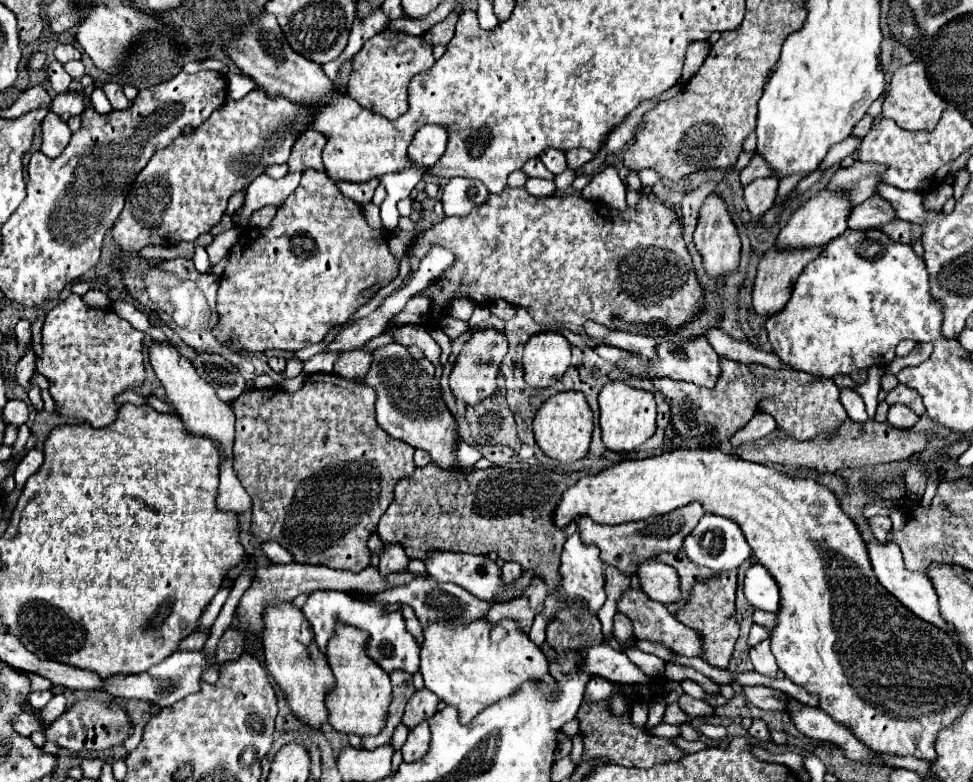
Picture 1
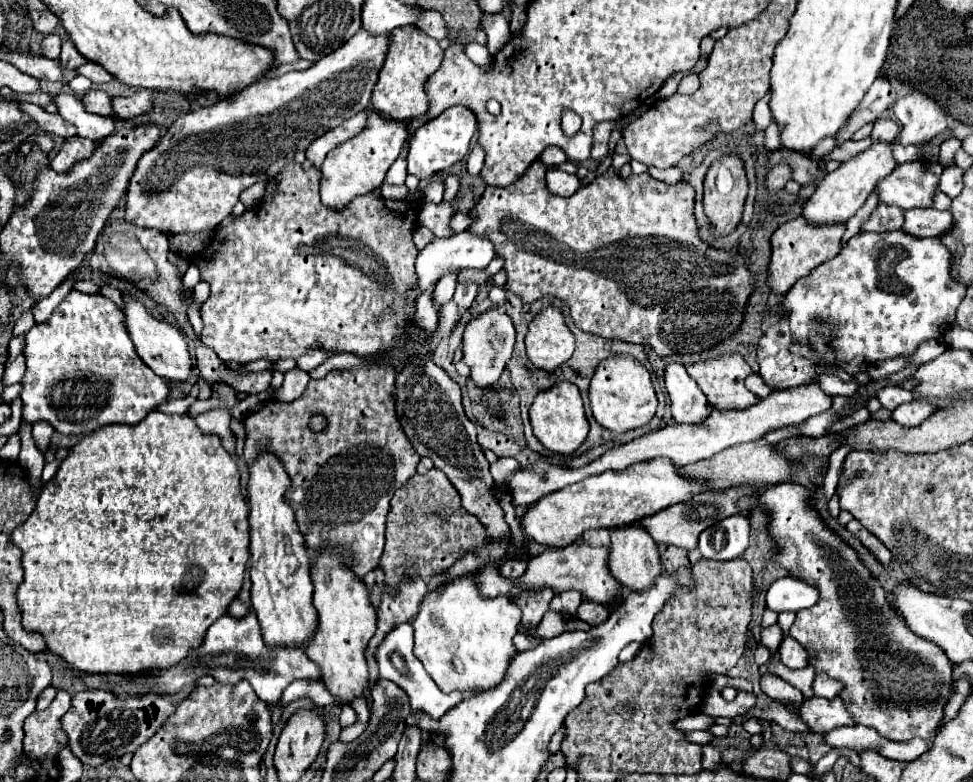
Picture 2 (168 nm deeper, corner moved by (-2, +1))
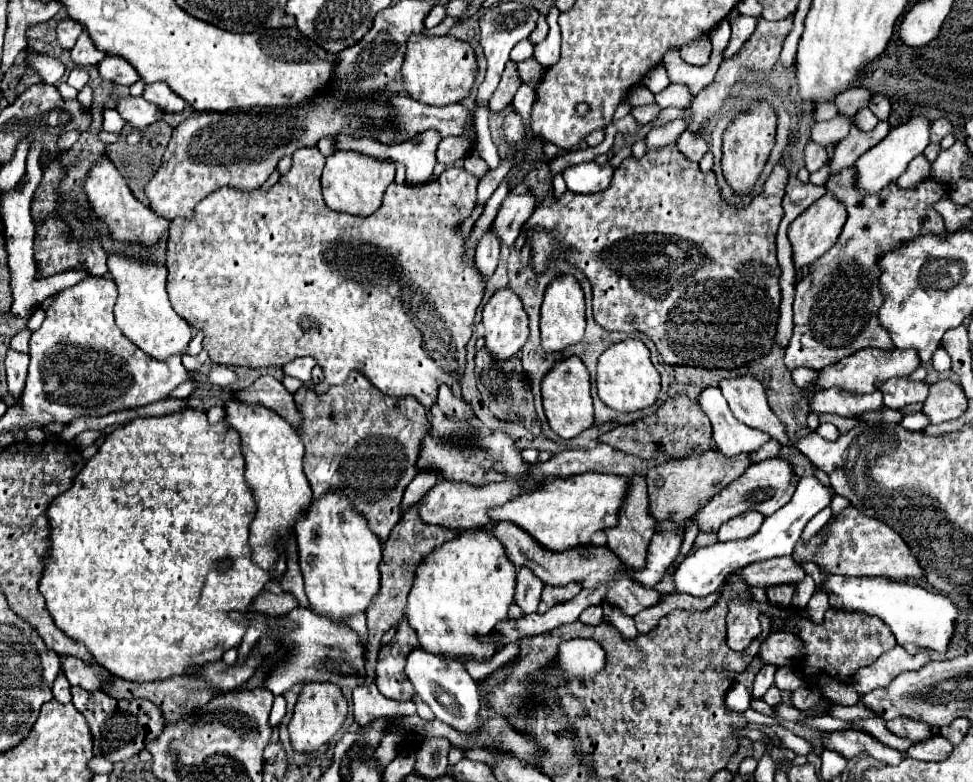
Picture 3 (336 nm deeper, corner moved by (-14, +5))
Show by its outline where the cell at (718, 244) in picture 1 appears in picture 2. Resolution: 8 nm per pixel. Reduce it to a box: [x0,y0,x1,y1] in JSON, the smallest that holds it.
[704,153,748,235]

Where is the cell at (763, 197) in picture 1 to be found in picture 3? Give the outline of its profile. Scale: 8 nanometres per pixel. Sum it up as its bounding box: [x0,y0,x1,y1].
[804,141,828,173]

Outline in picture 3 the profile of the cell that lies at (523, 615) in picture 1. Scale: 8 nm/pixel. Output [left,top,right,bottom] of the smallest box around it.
[538,583,582,613]

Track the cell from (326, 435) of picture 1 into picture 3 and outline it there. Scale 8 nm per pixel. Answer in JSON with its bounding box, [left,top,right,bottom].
[294,371,428,545]

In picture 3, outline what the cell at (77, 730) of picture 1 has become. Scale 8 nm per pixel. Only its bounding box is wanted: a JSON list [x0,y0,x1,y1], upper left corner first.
[72,687,166,763]

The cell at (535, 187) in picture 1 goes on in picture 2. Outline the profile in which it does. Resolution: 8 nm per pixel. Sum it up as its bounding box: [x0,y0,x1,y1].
[546,169,580,197]

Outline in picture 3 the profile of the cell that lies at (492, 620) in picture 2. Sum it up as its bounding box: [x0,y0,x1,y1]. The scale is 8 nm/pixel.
[404,529,516,663]

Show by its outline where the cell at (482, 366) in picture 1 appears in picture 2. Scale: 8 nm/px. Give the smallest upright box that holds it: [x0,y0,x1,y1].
[462,307,516,387]

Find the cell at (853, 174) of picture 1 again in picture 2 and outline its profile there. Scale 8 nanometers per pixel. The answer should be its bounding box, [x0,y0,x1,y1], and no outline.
[876,163,942,209]

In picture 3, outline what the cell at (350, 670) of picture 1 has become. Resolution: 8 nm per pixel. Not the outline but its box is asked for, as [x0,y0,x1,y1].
[296,495,382,629]

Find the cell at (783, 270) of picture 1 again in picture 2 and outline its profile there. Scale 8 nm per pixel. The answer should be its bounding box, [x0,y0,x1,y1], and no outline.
[768,215,844,293]

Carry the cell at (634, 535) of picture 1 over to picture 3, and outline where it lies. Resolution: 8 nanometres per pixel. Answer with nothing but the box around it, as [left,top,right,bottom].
[686,459,796,533]

